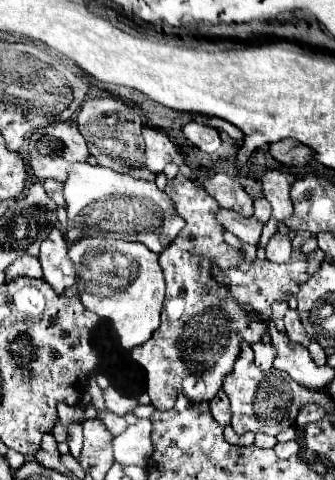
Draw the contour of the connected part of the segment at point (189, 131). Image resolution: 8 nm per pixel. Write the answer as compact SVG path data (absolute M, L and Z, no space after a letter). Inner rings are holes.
M189 122L183 126L183 134L187 136L189 142L193 142L199 150L203 152L213 152L219 144L219 132L207 124L199 124L199 122Z

